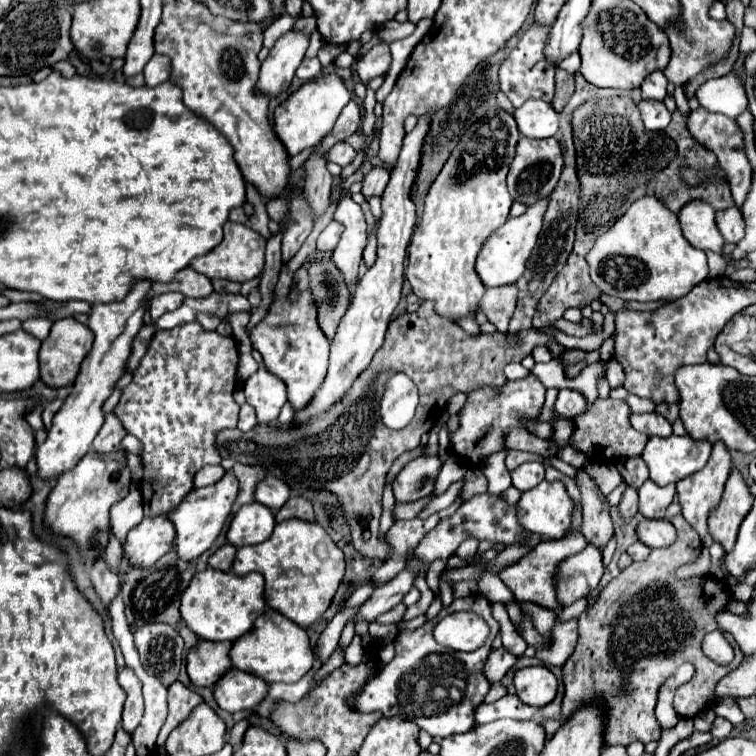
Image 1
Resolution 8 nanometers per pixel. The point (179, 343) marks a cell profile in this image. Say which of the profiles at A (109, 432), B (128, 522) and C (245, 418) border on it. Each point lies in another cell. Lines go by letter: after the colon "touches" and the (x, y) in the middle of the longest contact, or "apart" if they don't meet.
A: touches (120, 422)
B: touches (141, 499)
C: touches (237, 416)

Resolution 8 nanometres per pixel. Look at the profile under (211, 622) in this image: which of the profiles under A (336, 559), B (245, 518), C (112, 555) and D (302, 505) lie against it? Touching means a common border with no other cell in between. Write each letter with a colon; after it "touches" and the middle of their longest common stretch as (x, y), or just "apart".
A: touches (263, 581)
B: apart
C: apart
D: apart

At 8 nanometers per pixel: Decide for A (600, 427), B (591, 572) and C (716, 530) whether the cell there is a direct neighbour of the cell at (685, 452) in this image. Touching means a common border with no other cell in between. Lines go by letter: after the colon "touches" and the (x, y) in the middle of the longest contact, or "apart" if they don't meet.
A: touches (644, 446)
B: apart
C: apart

